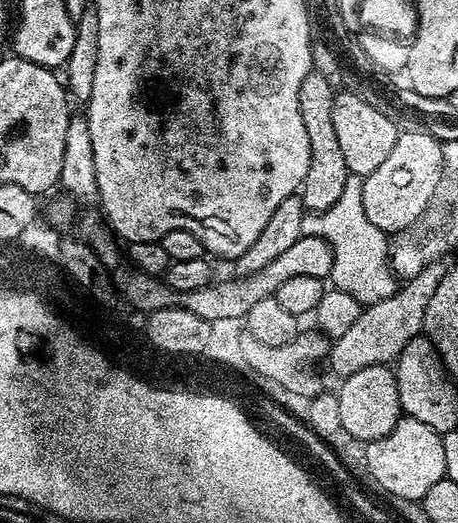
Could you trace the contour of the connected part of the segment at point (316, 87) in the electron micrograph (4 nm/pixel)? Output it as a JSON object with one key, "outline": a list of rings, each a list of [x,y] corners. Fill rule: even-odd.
{"outline":[[[311,71],[300,83],[300,119],[304,123],[304,132],[308,134],[310,148],[310,166],[308,175],[302,181],[300,196],[304,207],[311,213],[323,213],[344,192],[344,183],[351,177],[348,163],[344,163],[344,155],[336,130],[332,124],[332,103],[336,90],[324,79],[324,75]]]}

